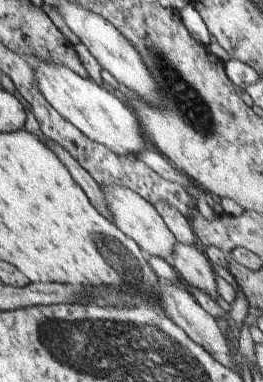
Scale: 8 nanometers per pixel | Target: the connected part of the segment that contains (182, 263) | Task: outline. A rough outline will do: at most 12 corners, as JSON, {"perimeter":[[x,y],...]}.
{"perimeter":[[177,242],[169,263],[185,282],[216,301],[212,262]]}

